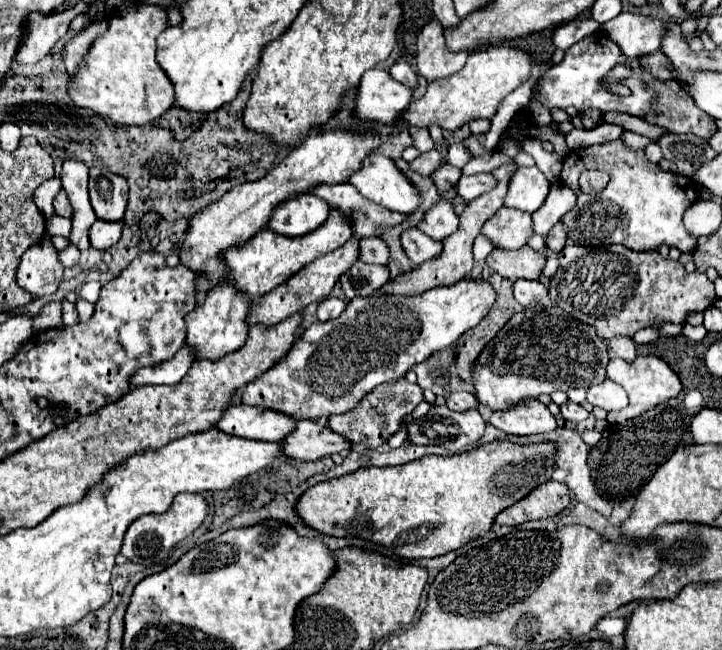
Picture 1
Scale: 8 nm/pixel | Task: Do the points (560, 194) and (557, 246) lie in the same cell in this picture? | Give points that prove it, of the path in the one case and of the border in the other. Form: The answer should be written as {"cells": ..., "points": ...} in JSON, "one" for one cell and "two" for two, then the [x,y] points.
{"cells":"two","points":[[546,236],[548,234],[548,231],[551,230],[551,228],[555,226],[555,224],[558,224],[561,221]]}

